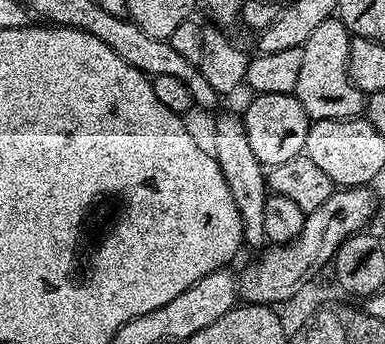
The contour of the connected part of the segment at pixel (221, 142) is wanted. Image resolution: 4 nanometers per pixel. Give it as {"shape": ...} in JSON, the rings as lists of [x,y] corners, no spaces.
{"shape":[[[237,113],[222,114],[215,120],[212,153],[220,164],[220,172],[224,172],[224,180],[228,180],[228,192],[232,192],[232,200],[236,200],[236,208],[242,221],[243,243],[247,247],[265,247],[267,240],[264,236],[264,200],[268,193],[267,171],[262,162],[256,160],[256,152],[252,152],[252,144],[248,144],[248,132]]]}

